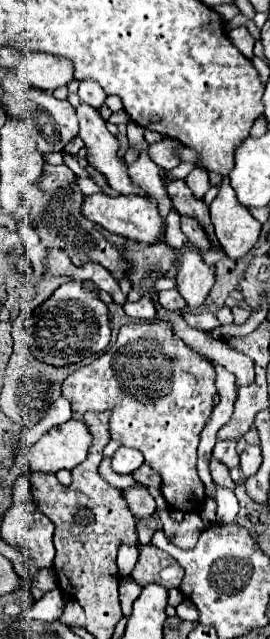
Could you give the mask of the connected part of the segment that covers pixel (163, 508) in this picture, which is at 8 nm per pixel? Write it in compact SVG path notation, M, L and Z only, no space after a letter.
M148 487L148 492L150 492L150 495L156 500L156 511L160 514L160 520L162 520L162 528L164 528L166 538L168 538L174 546L178 546L178 548L182 548L182 550L194 548L194 546L198 544L198 538L200 538L202 530L204 530L204 524L202 524L198 512L188 512L188 514L184 514L184 520L178 524L178 522L174 522L174 520L170 518L169 506L162 496L160 488Z

